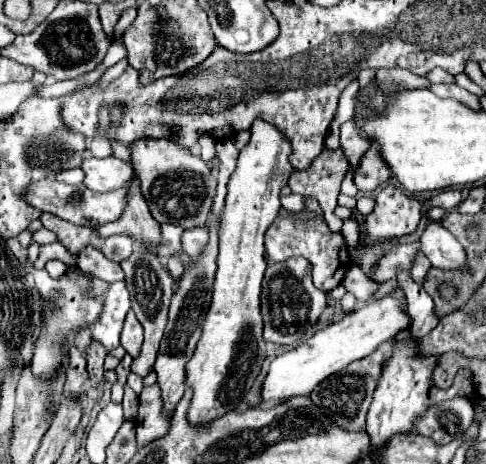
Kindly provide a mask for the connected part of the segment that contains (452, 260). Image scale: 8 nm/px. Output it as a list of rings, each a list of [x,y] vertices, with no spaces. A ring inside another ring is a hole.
[[[429,223],[423,231],[421,243],[425,257],[435,269],[459,271],[465,267],[465,249],[447,229],[443,229],[441,223]]]

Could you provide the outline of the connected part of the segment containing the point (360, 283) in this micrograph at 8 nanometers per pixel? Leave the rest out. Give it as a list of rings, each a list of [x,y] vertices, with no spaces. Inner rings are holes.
[[[351,265],[345,273],[343,287],[347,289],[347,293],[355,295],[357,301],[369,301],[377,293],[379,285],[375,285],[375,281],[371,281],[369,277],[365,277],[357,265]]]

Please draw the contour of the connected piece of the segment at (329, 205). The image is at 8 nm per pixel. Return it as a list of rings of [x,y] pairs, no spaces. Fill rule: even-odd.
[[[323,149],[323,153],[305,171],[295,169],[289,177],[289,187],[293,193],[301,193],[319,201],[325,221],[333,233],[341,233],[343,229],[343,221],[335,217],[333,209],[337,207],[339,187],[347,169],[349,163],[341,149]]]

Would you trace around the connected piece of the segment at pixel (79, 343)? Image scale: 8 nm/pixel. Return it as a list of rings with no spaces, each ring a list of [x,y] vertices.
[[[90,329],[81,330],[74,339],[74,345],[83,353],[92,341],[92,333]]]

